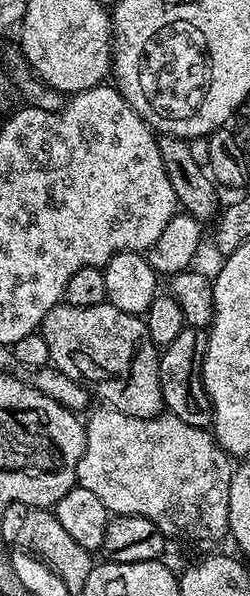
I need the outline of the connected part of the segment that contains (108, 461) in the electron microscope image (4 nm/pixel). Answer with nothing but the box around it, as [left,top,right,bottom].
[77,409,232,542]

